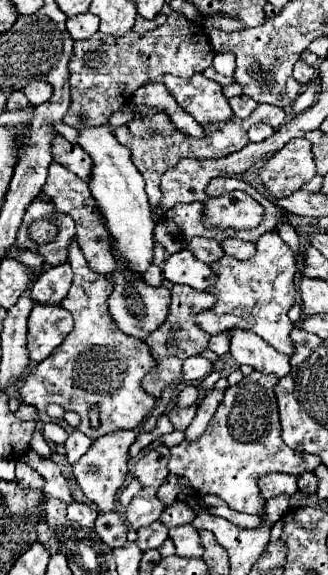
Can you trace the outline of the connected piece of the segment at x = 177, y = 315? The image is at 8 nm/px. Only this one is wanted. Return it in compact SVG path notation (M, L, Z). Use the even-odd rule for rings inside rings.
M173 285L171 289L171 307L169 307L169 315L165 319L165 323L153 331L149 337L147 337L147 345L149 345L149 351L153 355L153 359L157 361L155 369L151 373L145 375L143 379L143 389L159 399L161 397L161 391L167 383L173 383L181 377L181 365L187 357L195 357L195 355L201 355L205 349L207 349L207 343L211 339L211 335L207 335L205 331L201 331L195 323L195 313L199 311L205 311L205 309L211 309L211 305L215 303L215 295L207 293L207 291L197 291L193 287L187 287L187 285Z

